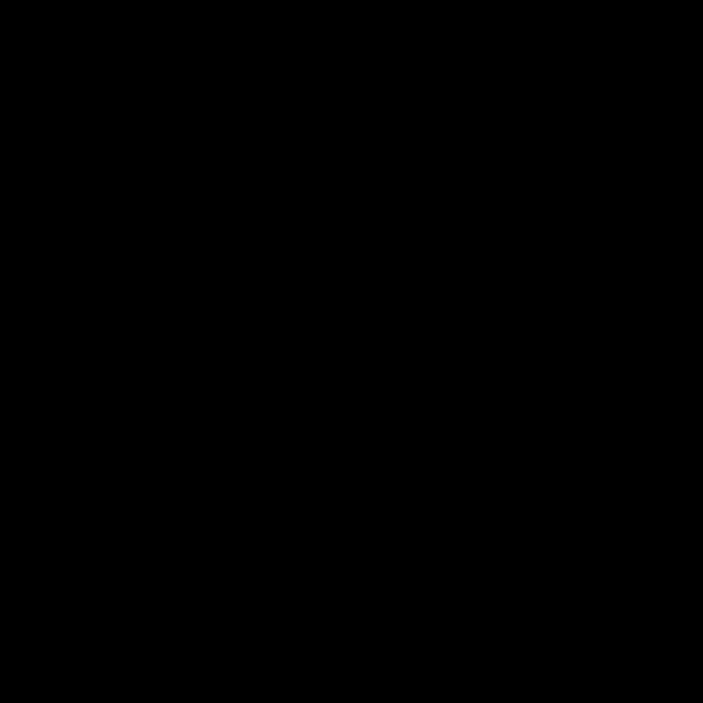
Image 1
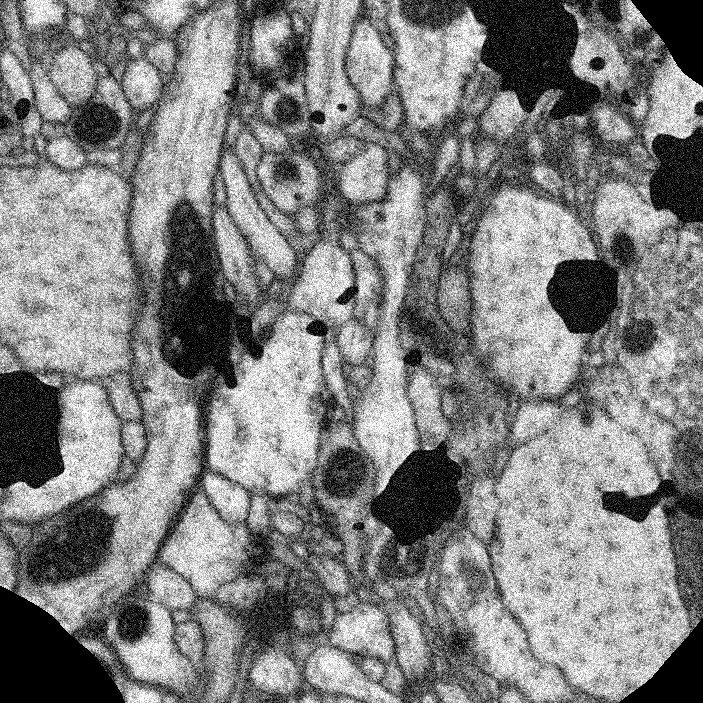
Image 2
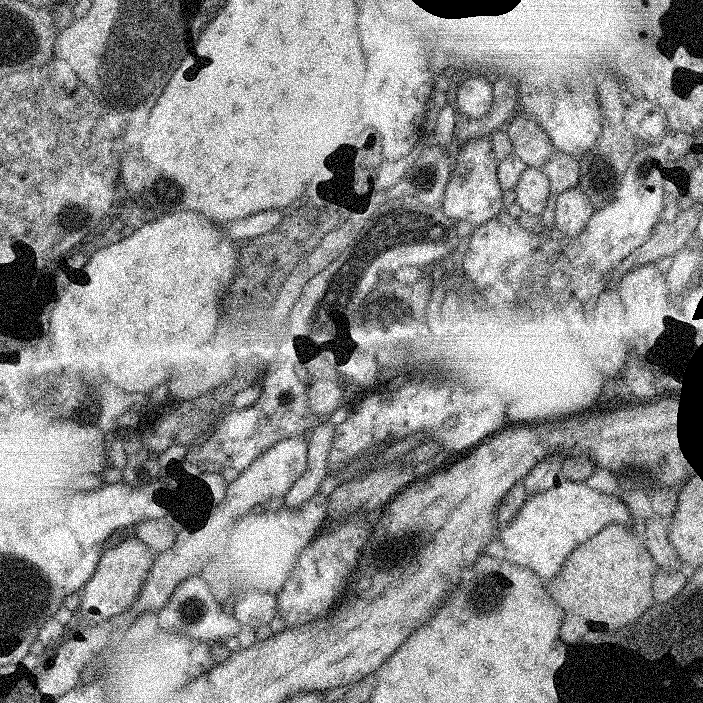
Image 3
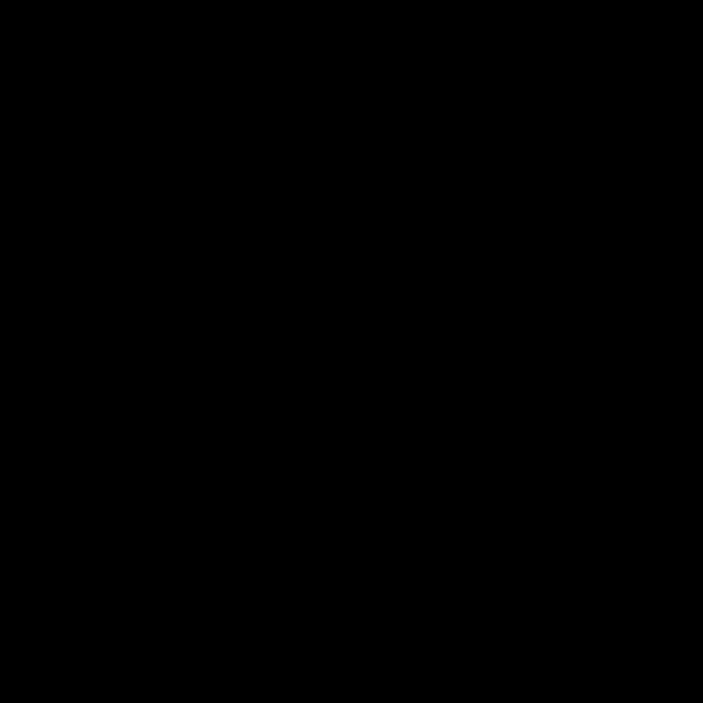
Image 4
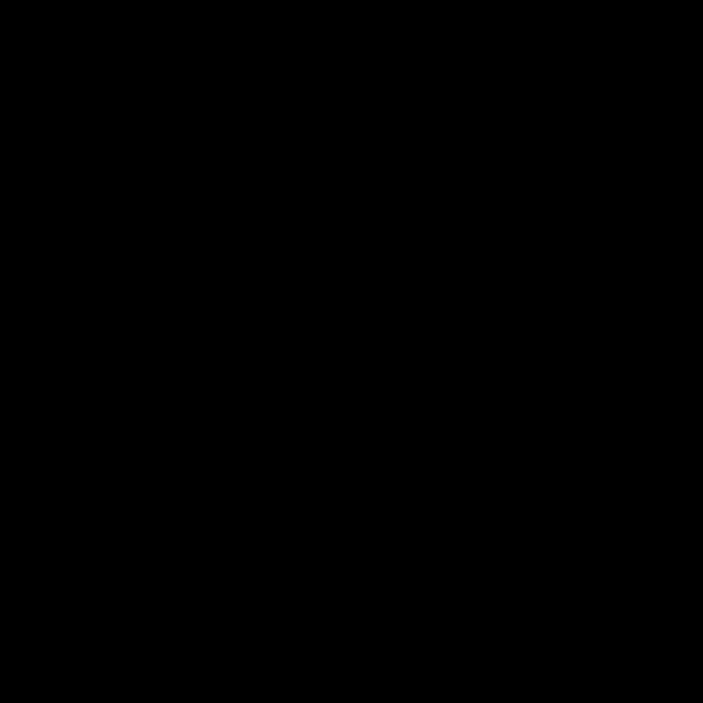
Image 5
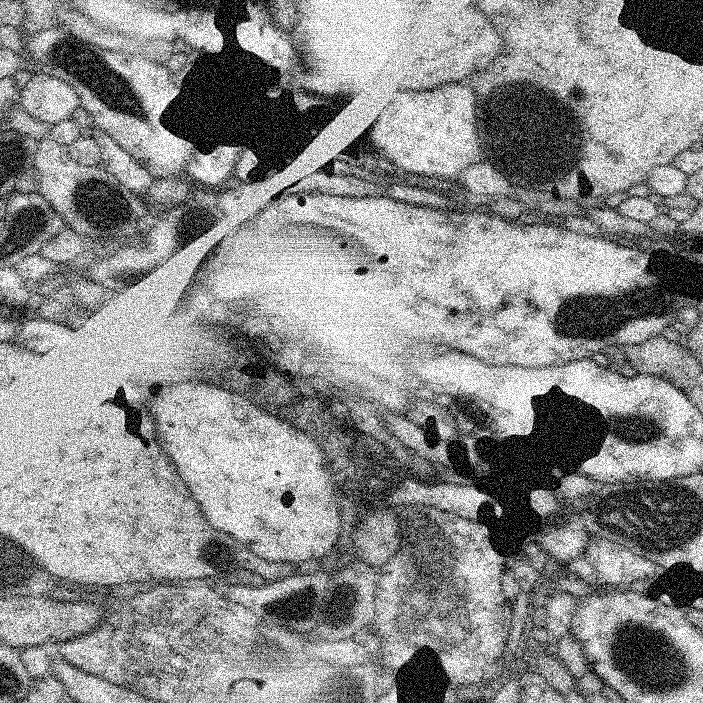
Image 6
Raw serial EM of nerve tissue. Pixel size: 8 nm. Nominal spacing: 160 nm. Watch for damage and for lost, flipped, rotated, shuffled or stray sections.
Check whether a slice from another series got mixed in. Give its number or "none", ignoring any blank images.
none

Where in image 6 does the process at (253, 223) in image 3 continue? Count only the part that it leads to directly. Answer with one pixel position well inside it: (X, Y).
(40, 335)

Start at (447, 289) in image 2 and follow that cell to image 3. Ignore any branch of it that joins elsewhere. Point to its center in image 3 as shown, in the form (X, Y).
(192, 376)

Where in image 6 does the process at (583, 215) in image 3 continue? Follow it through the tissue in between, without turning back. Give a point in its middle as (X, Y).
(49, 98)

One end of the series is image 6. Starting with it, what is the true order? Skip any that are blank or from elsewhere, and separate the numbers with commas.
6, 3, 2

